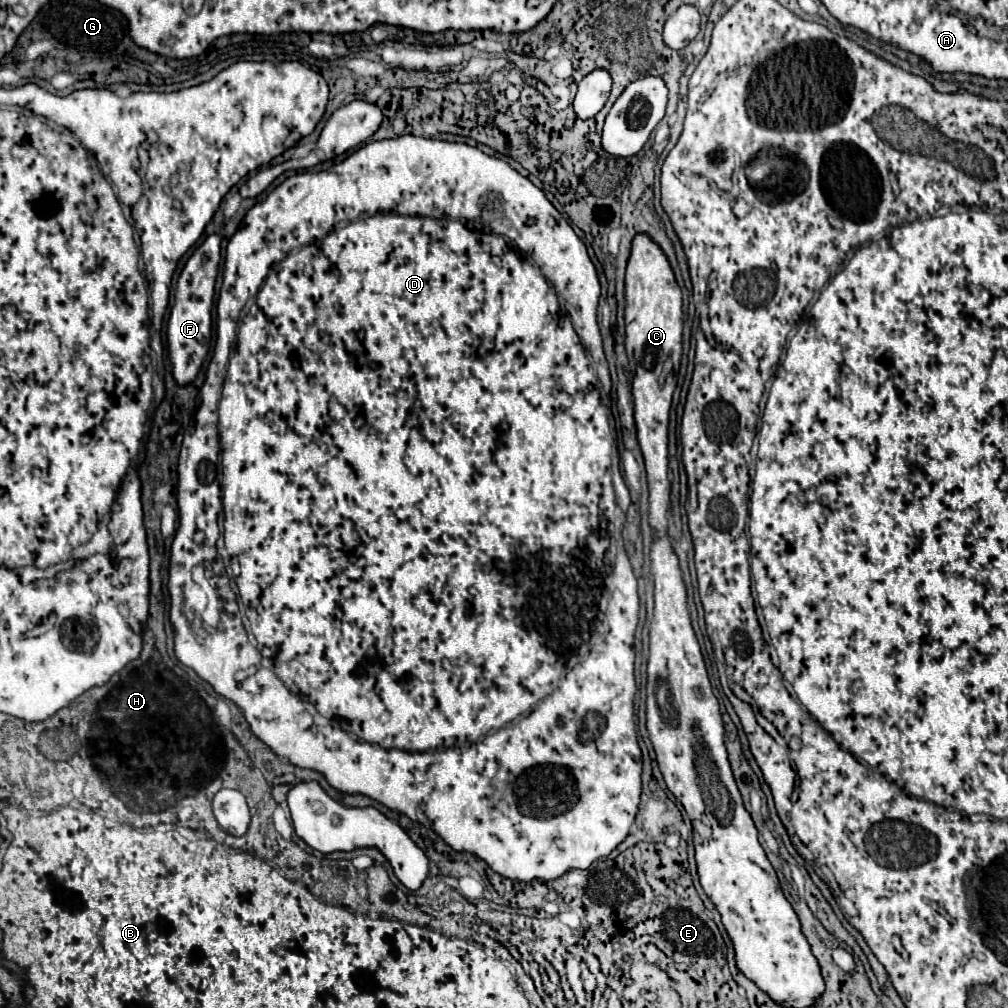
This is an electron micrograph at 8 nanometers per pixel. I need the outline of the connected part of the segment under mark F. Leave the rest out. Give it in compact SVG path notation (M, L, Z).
M211 234L191 254L175 286L175 304L171 308L171 318L167 324L167 346L169 346L169 360L173 366L173 378L179 386L187 386L197 378L209 350L211 308L215 298L215 280L219 272L219 262L221 262L221 238L217 234Z

